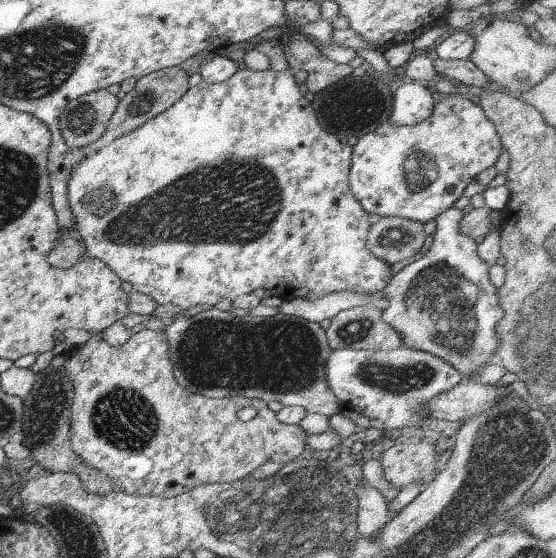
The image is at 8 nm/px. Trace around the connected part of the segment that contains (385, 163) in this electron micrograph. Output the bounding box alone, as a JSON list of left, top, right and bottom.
[350,94,502,222]

